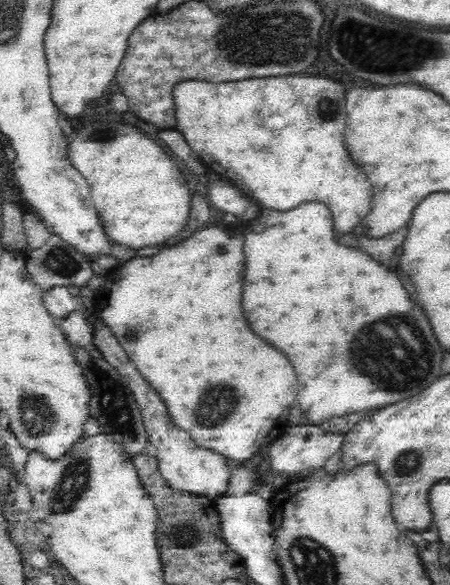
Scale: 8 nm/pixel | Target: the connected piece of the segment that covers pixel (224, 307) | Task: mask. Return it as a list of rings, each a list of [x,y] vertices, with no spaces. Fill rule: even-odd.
[[[210,224],[172,248],[154,256],[132,258],[120,268],[112,268],[105,275],[105,285],[99,291],[95,307],[98,317],[116,335],[130,360],[134,360],[138,372],[158,390],[172,421],[190,433],[198,447],[238,461],[252,458],[258,448],[268,446],[285,432],[288,408],[294,404],[298,392],[294,366],[282,352],[256,336],[244,318],[242,244],[242,232],[228,234]],[[214,246],[216,252],[224,246],[226,256],[214,258]],[[148,312],[156,312],[156,318],[148,316]]]

